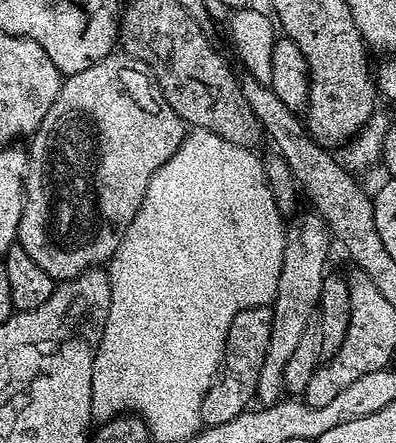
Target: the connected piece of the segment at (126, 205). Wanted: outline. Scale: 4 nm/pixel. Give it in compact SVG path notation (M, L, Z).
M117 50L95 62L95 66L64 77L47 118L31 137L33 145L27 148L29 167L25 169L25 201L16 243L51 274L54 282L70 280L88 268L104 265L115 254L135 214L139 214L155 170L179 150L186 135L185 121L171 110L171 102L163 98L153 73L134 56Z

